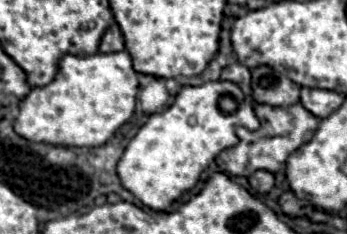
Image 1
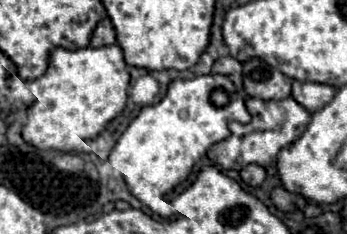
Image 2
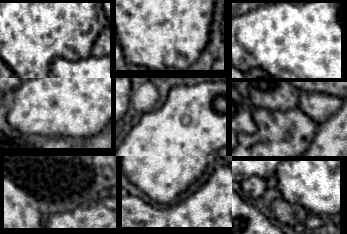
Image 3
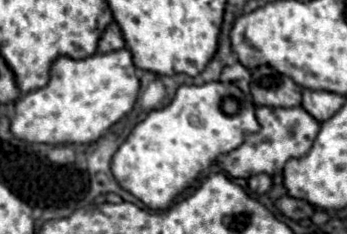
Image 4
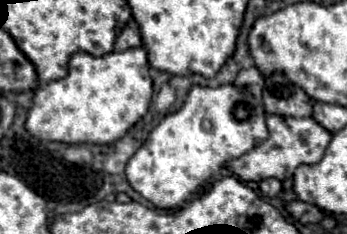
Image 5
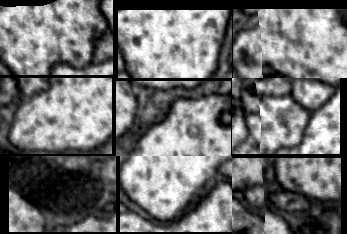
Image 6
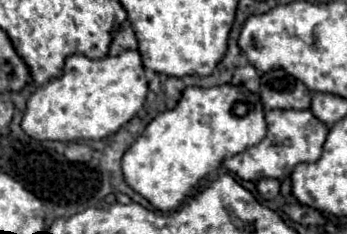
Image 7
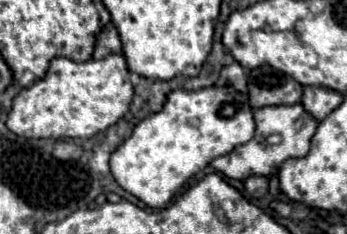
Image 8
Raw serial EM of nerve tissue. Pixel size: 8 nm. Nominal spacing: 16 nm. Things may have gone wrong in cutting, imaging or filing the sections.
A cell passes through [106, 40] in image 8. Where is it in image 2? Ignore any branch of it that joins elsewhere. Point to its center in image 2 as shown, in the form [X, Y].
[104, 35]

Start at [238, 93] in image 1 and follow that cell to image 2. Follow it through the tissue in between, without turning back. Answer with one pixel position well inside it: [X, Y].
[158, 151]

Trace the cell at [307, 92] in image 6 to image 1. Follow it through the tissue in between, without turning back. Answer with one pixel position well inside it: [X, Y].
[321, 102]

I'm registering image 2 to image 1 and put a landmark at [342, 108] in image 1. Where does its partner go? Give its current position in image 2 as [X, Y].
[334, 101]

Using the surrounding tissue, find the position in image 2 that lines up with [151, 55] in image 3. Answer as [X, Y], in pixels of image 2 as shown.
[151, 56]

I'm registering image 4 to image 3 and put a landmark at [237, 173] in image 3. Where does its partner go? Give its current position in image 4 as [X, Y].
[245, 170]

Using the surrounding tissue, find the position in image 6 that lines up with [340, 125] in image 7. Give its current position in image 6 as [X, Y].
[321, 110]

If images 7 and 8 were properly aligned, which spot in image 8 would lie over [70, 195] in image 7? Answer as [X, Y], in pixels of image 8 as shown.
[60, 197]

